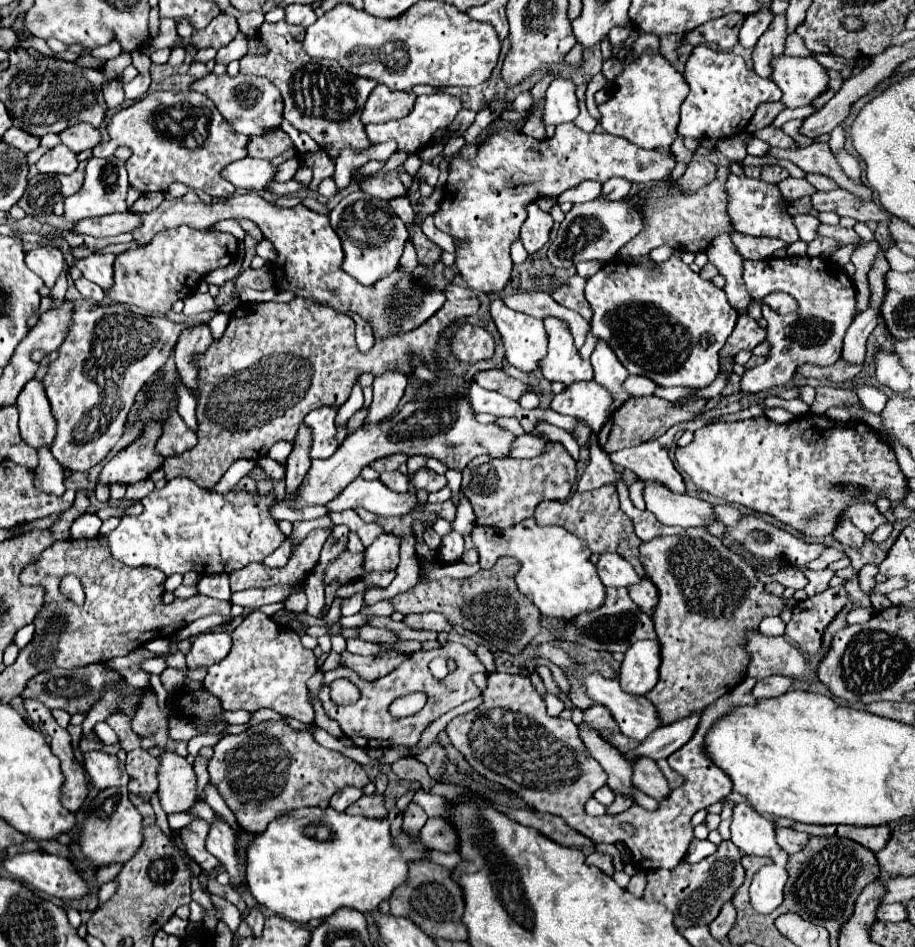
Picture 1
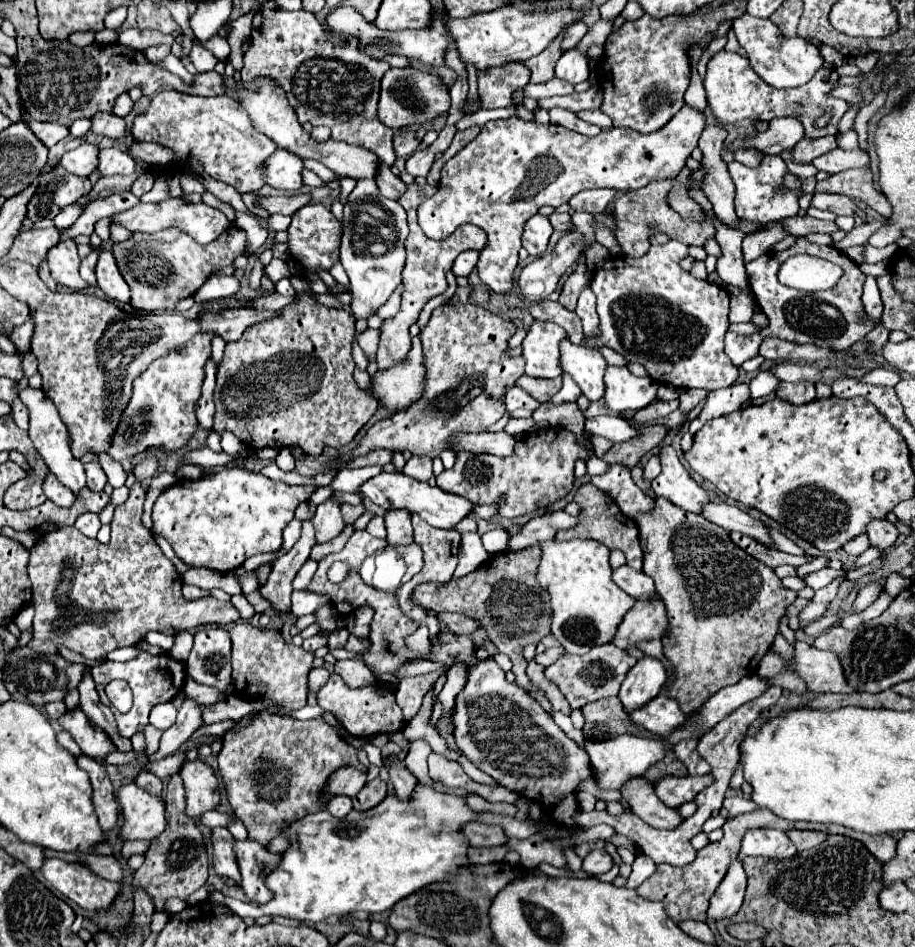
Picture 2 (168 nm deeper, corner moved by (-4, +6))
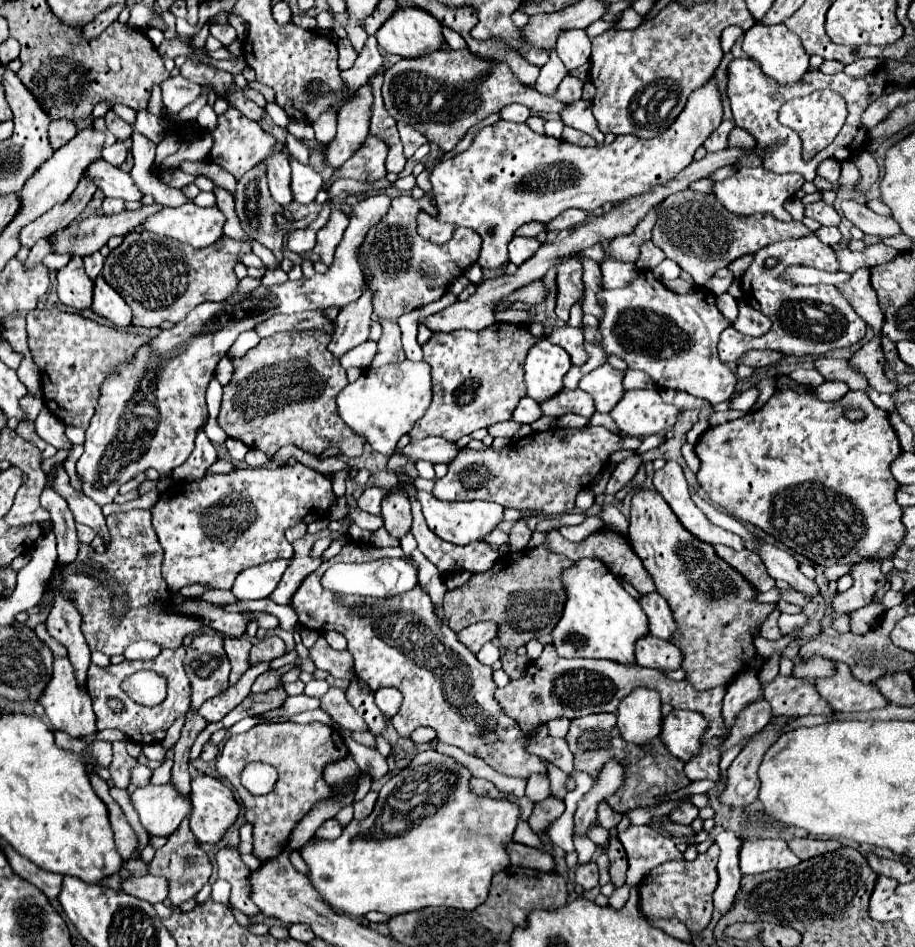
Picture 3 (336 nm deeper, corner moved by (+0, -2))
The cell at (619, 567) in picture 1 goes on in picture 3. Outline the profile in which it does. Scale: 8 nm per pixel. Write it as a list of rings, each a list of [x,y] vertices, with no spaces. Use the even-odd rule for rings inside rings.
[[[646,593],[646,595],[640,595],[638,603],[640,603],[640,607],[644,609],[644,613],[648,617],[650,633],[654,633],[660,639],[670,641],[676,625],[674,625],[672,611],[670,611],[666,599],[660,597],[658,593]]]

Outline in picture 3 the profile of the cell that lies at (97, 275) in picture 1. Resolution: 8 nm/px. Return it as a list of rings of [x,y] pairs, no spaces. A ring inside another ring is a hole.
[[[102,275],[94,279],[94,301],[92,311],[110,319],[118,327],[128,327],[132,319],[130,305],[104,281]]]

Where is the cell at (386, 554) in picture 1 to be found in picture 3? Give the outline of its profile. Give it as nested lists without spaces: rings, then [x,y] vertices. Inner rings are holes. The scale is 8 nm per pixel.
[[[402,495],[386,497],[386,501],[382,503],[382,519],[384,519],[384,529],[392,537],[402,539],[406,533],[410,533],[412,515],[410,515],[408,497],[402,497]]]

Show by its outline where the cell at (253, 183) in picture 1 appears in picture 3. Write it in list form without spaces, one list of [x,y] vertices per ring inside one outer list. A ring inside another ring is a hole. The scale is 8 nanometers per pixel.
[[[290,157],[290,191],[296,203],[310,203],[314,201],[318,189],[322,187],[322,177],[310,167],[298,163],[298,159]]]

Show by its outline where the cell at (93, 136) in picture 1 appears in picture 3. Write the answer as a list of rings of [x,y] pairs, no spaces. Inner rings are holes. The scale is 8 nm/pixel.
[[[108,111],[108,113],[104,115],[104,119],[106,119],[108,131],[110,131],[118,141],[130,139],[130,135],[132,135],[132,125],[128,125],[126,121],[122,121],[114,111]]]

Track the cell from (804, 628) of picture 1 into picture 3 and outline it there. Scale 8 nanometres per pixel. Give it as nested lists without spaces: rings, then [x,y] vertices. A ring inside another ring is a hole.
[[[774,609],[770,615],[768,615],[768,619],[762,623],[762,627],[760,627],[760,635],[762,637],[766,637],[766,639],[782,639],[782,633],[780,633],[780,629],[778,629],[778,617],[780,617],[780,611],[778,609]]]

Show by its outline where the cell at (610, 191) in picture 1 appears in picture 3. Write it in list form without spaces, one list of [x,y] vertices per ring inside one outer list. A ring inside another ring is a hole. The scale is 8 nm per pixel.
[[[566,209],[562,211],[552,223],[548,223],[548,229],[558,229],[558,231],[564,231],[566,227],[570,225],[582,225],[590,219],[590,213],[584,211],[584,209]]]

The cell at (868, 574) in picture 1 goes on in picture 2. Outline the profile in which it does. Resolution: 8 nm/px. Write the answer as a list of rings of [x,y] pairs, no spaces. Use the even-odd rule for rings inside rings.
[[[872,583],[872,585],[866,585],[860,593],[858,593],[858,597],[856,597],[856,601],[852,603],[852,611],[854,613],[860,613],[860,611],[864,611],[872,601],[876,601],[876,597],[880,595],[880,591],[882,591],[882,587],[880,585],[876,585],[876,583]]]

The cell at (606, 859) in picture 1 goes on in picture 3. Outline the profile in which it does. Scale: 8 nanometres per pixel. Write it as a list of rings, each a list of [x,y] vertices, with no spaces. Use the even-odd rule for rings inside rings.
[[[586,863],[578,865],[576,869],[576,883],[580,883],[584,889],[592,889],[598,885],[598,865],[596,863]]]

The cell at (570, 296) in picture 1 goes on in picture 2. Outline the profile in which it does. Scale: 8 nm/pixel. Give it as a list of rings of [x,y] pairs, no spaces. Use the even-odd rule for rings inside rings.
[[[578,263],[576,269],[574,269],[574,271],[570,273],[570,277],[566,279],[564,289],[562,289],[562,295],[560,295],[560,303],[562,303],[566,309],[570,309],[570,311],[576,309],[576,301],[578,301],[578,295],[580,295],[580,291],[582,291],[584,283],[586,283],[586,265],[584,265],[584,263]]]

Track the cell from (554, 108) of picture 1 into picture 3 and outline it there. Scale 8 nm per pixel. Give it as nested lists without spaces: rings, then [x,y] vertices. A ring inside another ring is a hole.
[[[570,29],[568,33],[560,33],[556,43],[556,53],[568,71],[574,71],[590,61],[590,39],[584,29]]]

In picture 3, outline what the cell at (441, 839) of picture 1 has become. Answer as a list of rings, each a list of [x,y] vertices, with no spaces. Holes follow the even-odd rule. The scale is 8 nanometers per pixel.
[[[508,843],[506,845],[506,853],[508,853],[512,865],[530,867],[530,869],[536,869],[536,871],[554,869],[552,855],[544,853],[540,849],[534,849],[534,847],[528,847],[528,845],[520,845],[520,843]]]

